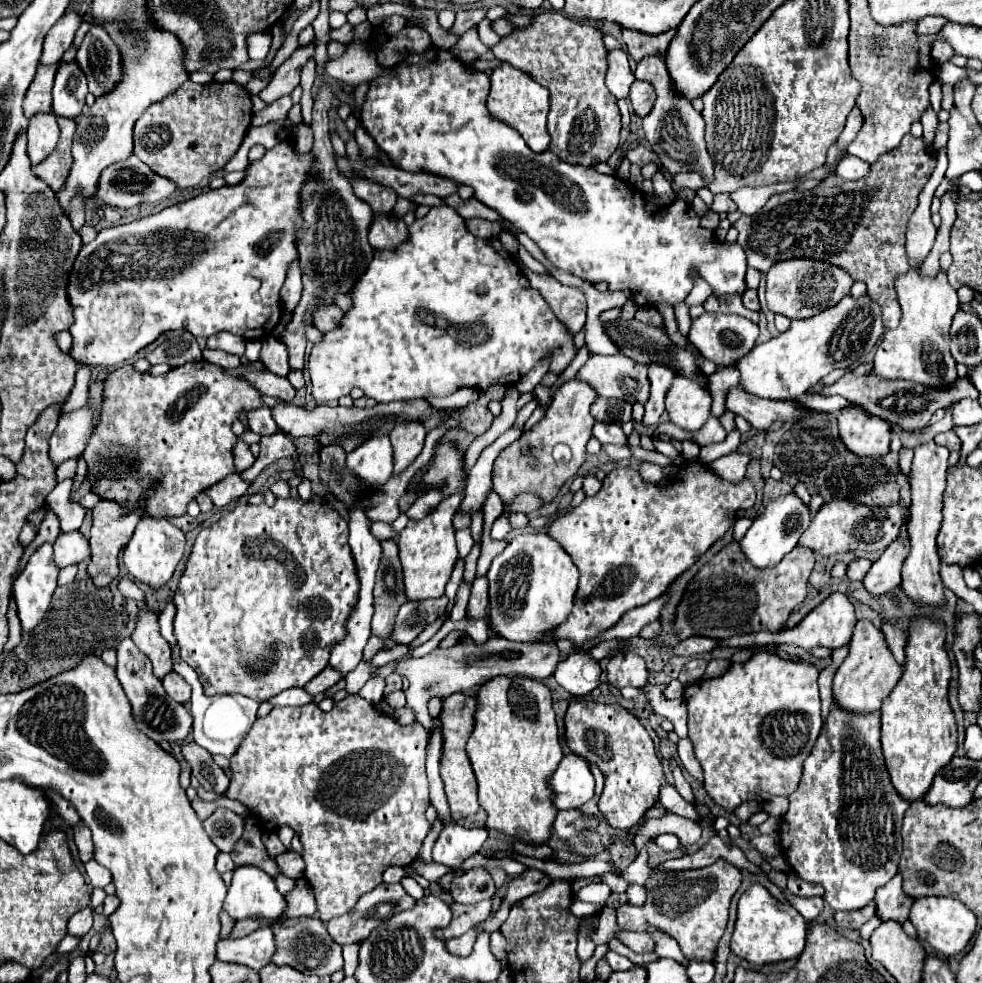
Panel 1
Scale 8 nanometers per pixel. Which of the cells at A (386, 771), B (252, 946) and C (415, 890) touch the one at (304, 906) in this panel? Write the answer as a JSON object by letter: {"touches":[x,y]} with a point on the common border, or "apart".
{"A":{"touches":[312,892]},"B":"apart","C":"apart"}

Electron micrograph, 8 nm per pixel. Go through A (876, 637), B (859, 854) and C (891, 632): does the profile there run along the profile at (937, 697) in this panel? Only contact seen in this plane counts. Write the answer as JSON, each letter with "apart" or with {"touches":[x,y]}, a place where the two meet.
{"A":{"touches":[892,689]},"B":{"touches":[885,764]},"C":{"touches":[905,651]}}

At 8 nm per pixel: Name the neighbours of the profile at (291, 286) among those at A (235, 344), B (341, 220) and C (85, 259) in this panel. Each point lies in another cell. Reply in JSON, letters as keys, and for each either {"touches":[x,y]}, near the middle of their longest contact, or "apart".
{"A":"apart","B":{"touches":[301,285]},"C":{"touches":[284,283]}}

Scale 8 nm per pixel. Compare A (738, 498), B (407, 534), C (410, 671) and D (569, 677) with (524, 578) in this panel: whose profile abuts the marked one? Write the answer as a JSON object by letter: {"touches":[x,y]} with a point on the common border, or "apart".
{"A":{"touches":[577,582]},"B":"apart","C":{"touches":[513,640]},"D":"apart"}

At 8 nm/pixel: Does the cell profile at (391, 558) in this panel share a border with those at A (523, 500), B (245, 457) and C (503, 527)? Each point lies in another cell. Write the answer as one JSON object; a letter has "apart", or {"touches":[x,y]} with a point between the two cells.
{"A":"apart","B":"apart","C":"apart"}

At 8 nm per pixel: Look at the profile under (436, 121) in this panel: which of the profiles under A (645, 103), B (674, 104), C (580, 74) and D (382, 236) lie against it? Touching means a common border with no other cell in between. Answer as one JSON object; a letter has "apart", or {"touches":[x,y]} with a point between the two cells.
{"A":"apart","B":"apart","C":{"touches":[566,161]},"D":"apart"}

